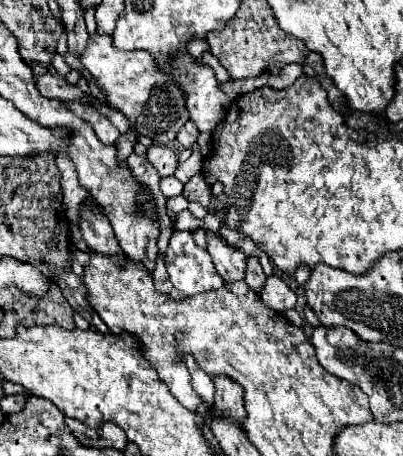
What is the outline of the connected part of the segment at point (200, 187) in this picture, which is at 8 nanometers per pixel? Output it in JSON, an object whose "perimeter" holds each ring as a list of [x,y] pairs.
{"perimeter":[[[196,174],[196,176],[190,178],[190,182],[184,186],[184,194],[190,202],[196,200],[208,210],[208,204],[210,204],[210,198],[212,198],[212,188],[210,188],[210,184],[206,184],[202,174]]]}

